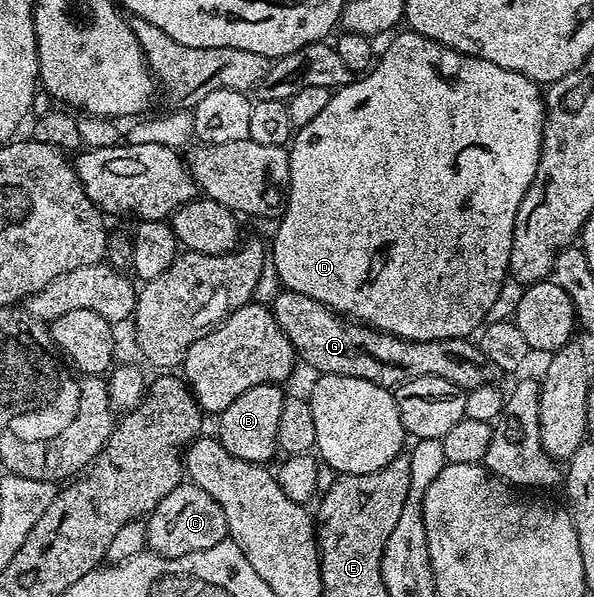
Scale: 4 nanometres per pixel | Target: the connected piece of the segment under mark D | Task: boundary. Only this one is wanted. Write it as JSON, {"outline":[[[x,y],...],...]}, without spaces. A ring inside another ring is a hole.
{"outline":[[[404,31],[396,32],[390,38],[391,42],[387,45],[387,50],[382,50],[381,56],[371,66],[370,70],[358,79],[352,79],[347,85],[332,92],[329,103],[325,103],[321,115],[313,119],[313,123],[302,126],[294,134],[293,140],[289,145],[291,155],[291,183],[289,192],[285,197],[285,208],[282,210],[283,222],[279,225],[279,230],[275,233],[275,246],[269,249],[269,257],[275,260],[275,269],[279,272],[279,277],[284,282],[286,288],[297,291],[301,295],[309,295],[317,299],[323,305],[334,309],[340,315],[346,315],[362,324],[369,325],[373,329],[379,329],[383,333],[392,333],[398,337],[404,337],[410,341],[440,341],[450,337],[470,338],[488,320],[487,312],[495,305],[495,300],[499,297],[499,292],[503,289],[503,280],[508,280],[509,266],[511,263],[511,240],[513,239],[513,227],[515,226],[515,216],[521,207],[521,199],[529,191],[529,187],[535,178],[537,163],[541,155],[541,143],[543,142],[543,118],[545,116],[545,97],[541,92],[540,86],[531,81],[525,75],[517,71],[509,71],[505,67],[497,67],[497,63],[489,63],[480,57],[468,57],[466,53],[445,47],[433,39],[429,39],[420,33]]]}

